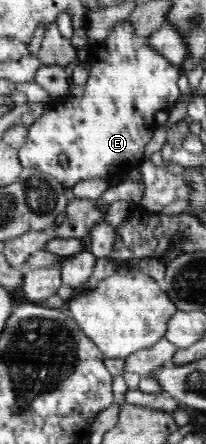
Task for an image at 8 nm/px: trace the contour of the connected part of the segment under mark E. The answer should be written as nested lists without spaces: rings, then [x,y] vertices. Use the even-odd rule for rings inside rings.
[[[130,19],[118,22],[110,29],[105,40],[96,46],[90,45],[88,52],[90,54],[86,62],[90,63],[90,76],[83,86],[82,97],[59,99],[52,112],[42,114],[39,120],[28,127],[27,140],[17,152],[24,168],[49,174],[66,189],[73,189],[78,182],[90,178],[120,178],[124,172],[132,169],[135,162],[144,159],[144,146],[152,140],[158,126],[155,114],[170,110],[181,96],[178,88],[178,80],[182,74],[180,68],[159,54],[148,43],[148,37],[134,33]],[[58,154],[66,154],[66,168],[60,164]]]

